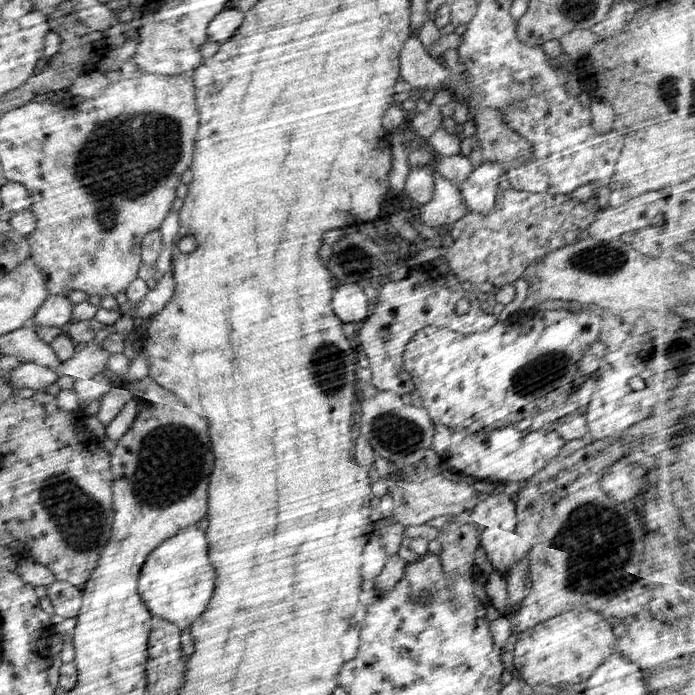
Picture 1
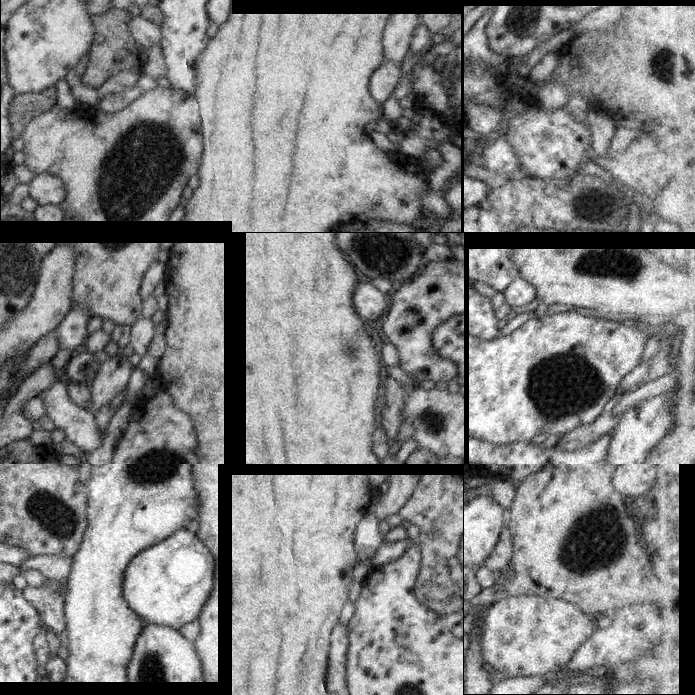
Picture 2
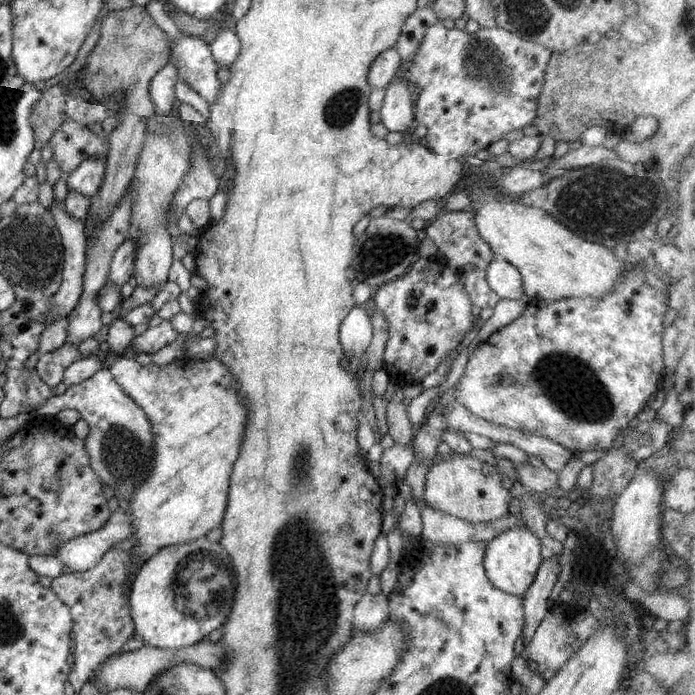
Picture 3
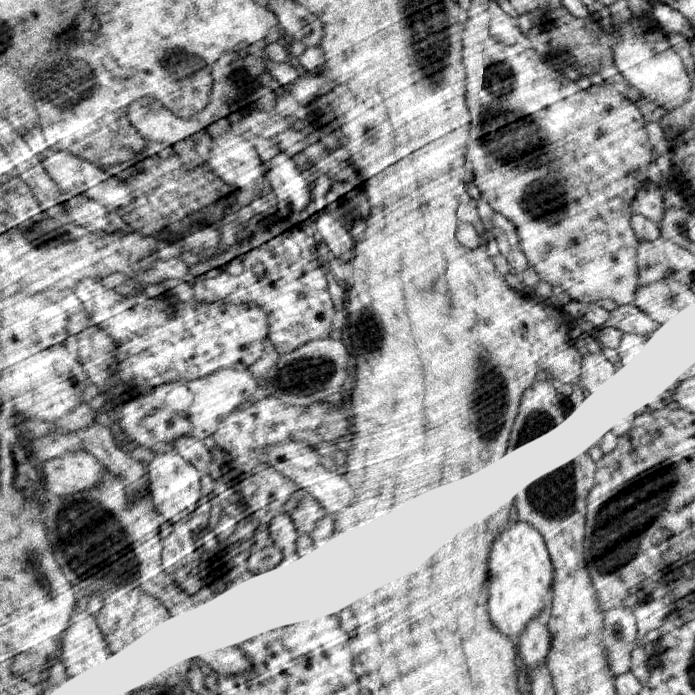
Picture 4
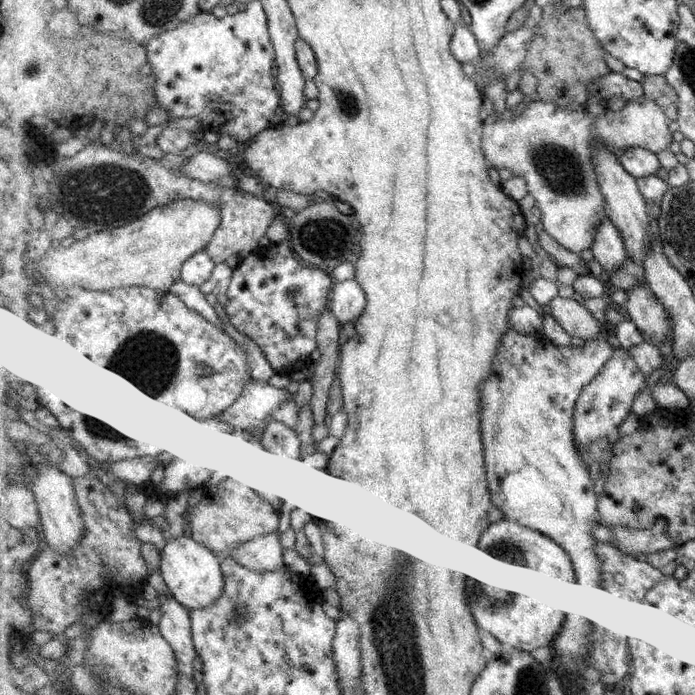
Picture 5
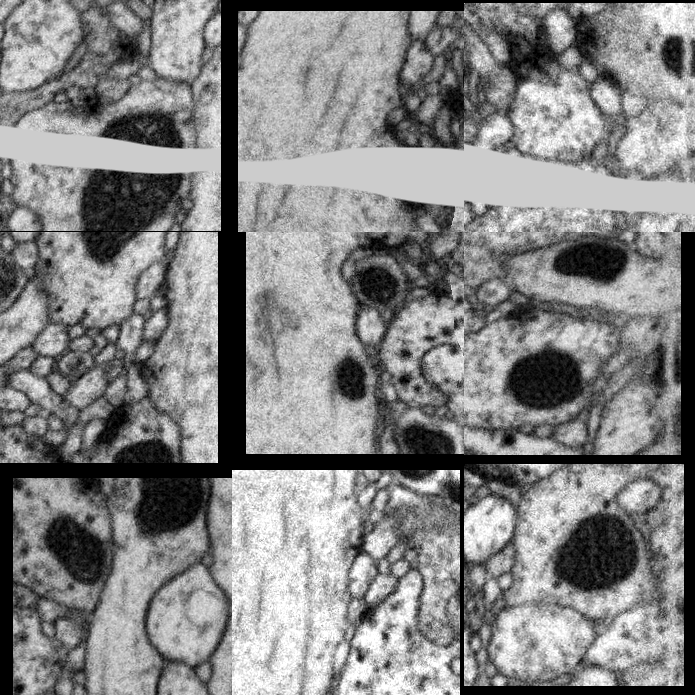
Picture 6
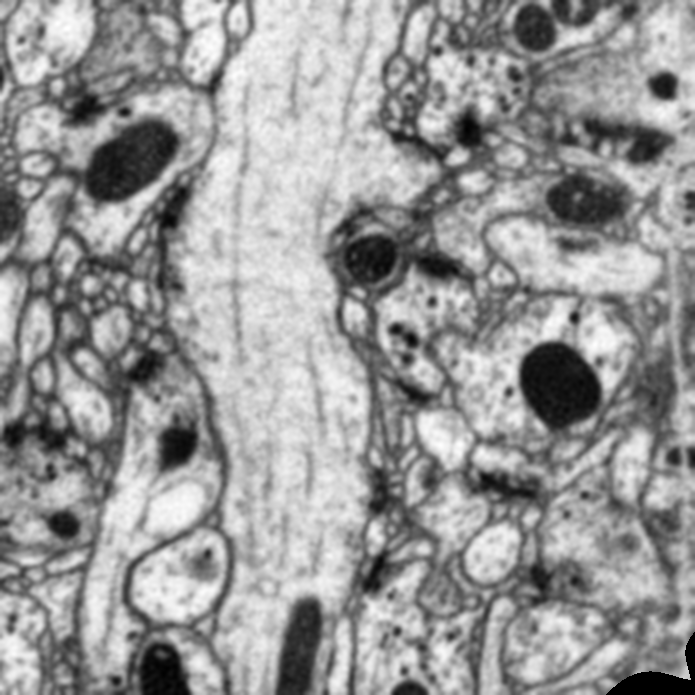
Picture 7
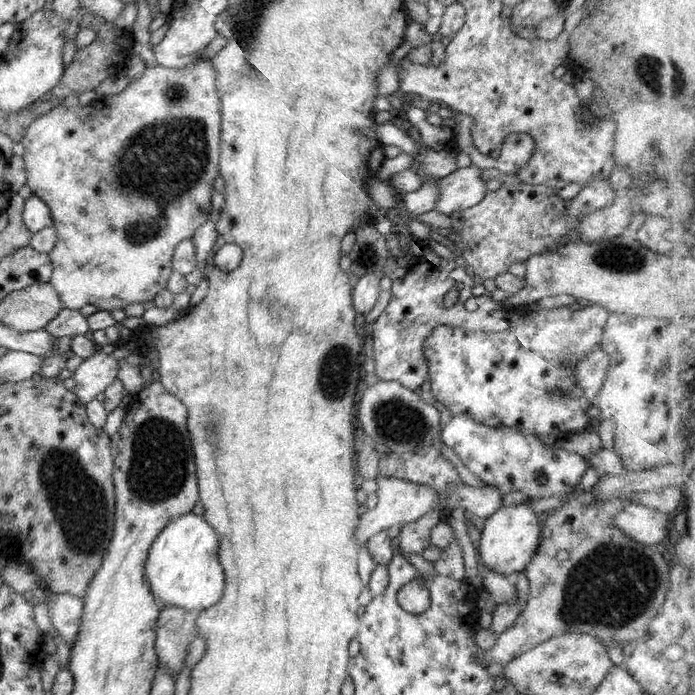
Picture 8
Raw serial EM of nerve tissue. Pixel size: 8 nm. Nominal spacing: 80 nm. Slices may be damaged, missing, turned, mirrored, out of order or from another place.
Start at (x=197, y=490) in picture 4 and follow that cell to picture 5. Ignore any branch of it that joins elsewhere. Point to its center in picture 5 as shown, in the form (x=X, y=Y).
(x=192, y=573)

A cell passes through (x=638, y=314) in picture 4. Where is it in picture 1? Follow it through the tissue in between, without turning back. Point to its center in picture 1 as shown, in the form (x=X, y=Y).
(x=55, y=312)

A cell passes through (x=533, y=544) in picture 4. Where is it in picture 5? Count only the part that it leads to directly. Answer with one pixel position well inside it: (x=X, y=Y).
(x=518, y=601)

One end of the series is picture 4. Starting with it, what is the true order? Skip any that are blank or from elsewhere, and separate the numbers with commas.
4, 8, 1, 6, 2, 7, 5, 3

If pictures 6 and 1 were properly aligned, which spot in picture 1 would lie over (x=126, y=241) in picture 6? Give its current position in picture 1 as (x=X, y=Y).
(x=127, y=209)

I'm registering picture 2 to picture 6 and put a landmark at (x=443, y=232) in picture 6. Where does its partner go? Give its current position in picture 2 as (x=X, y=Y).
(x=429, y=207)

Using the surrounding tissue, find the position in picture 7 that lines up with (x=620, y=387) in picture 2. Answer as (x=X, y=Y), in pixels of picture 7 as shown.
(x=614, y=386)

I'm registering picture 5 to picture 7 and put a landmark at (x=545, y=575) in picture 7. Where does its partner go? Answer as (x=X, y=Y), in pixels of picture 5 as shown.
(x=138, y=594)

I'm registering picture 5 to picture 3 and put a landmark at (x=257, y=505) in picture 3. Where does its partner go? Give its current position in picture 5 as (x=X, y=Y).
(x=453, y=480)

